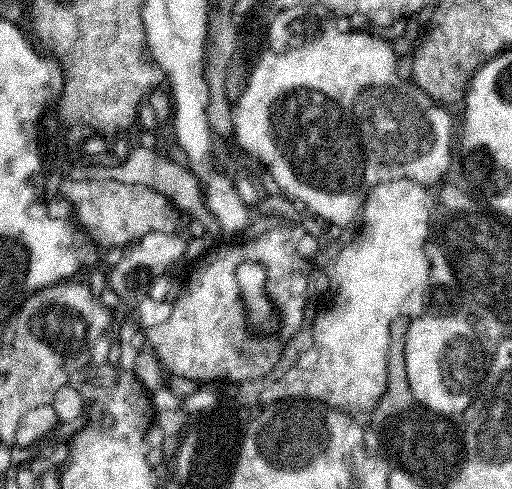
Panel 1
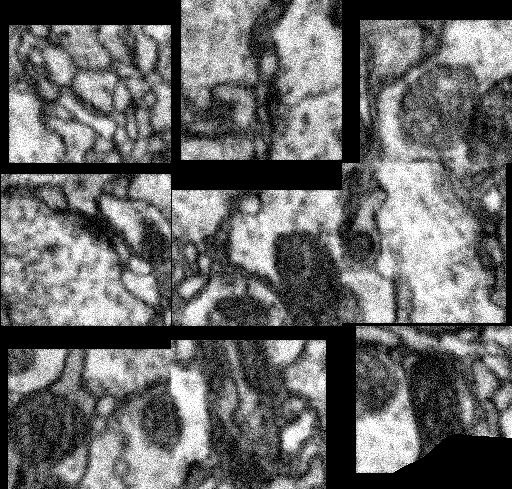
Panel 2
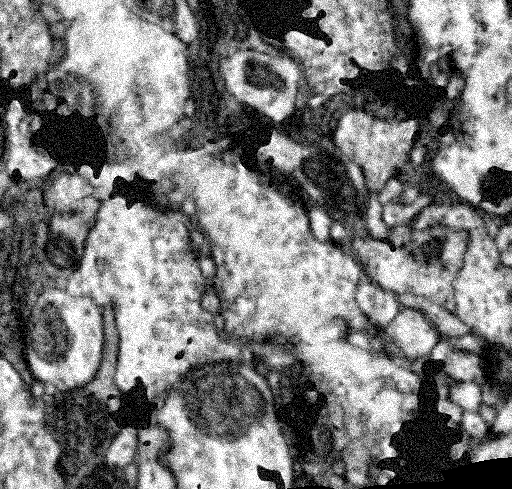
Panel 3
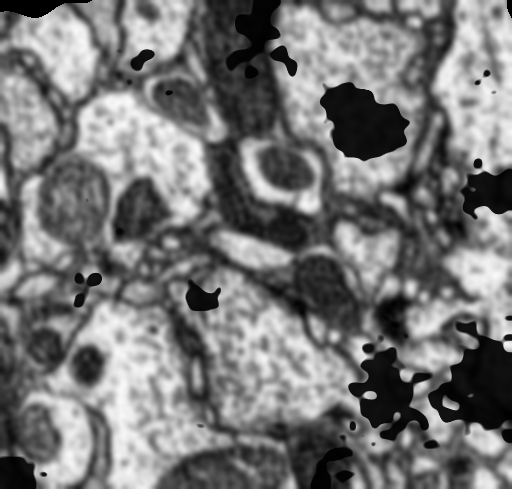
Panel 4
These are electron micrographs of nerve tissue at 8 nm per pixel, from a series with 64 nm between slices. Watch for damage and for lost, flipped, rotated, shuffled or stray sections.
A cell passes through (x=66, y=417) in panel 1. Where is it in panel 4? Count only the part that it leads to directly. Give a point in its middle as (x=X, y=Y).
(x=264, y=373)

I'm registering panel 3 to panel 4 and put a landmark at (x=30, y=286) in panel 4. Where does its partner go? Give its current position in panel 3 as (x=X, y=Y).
(x=13, y=202)

